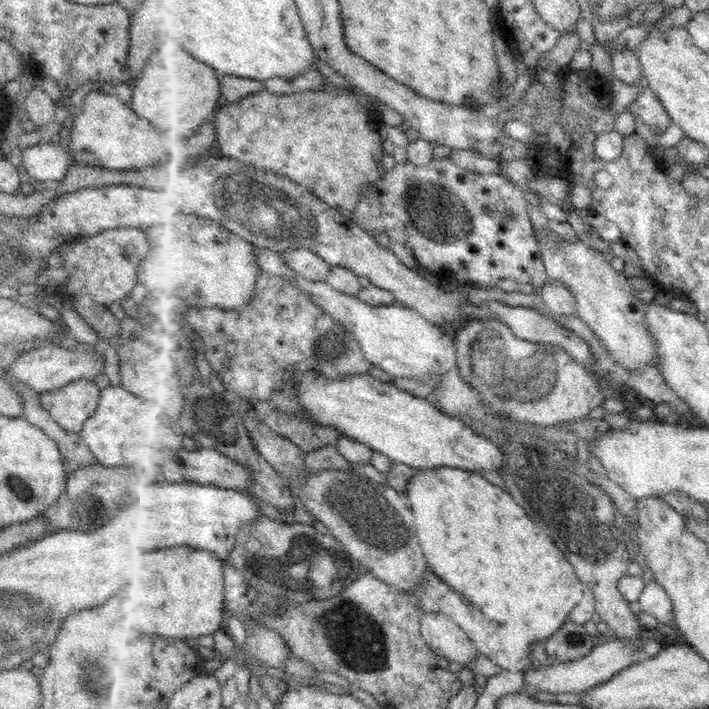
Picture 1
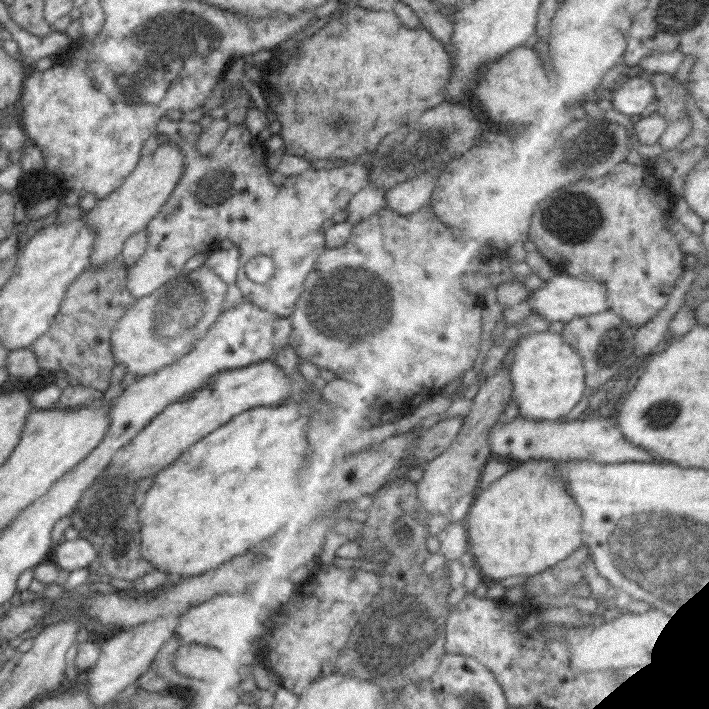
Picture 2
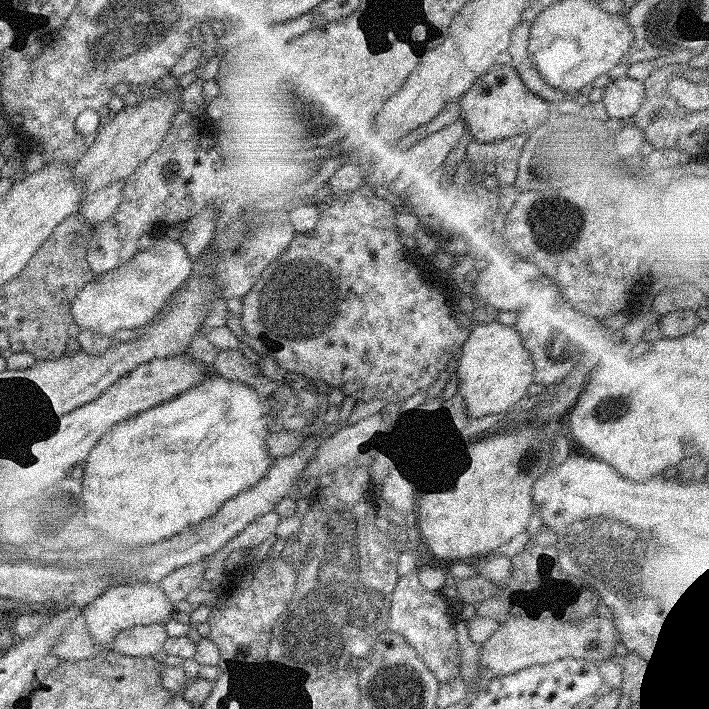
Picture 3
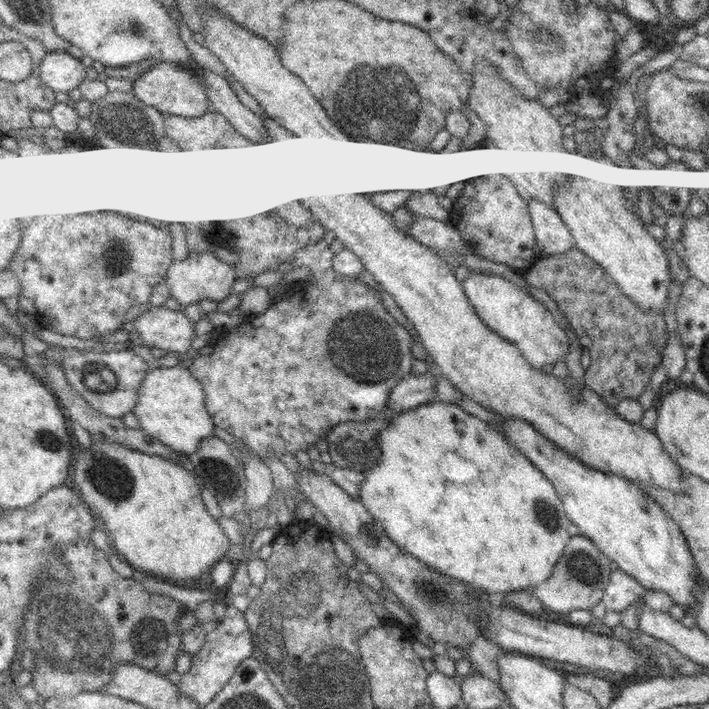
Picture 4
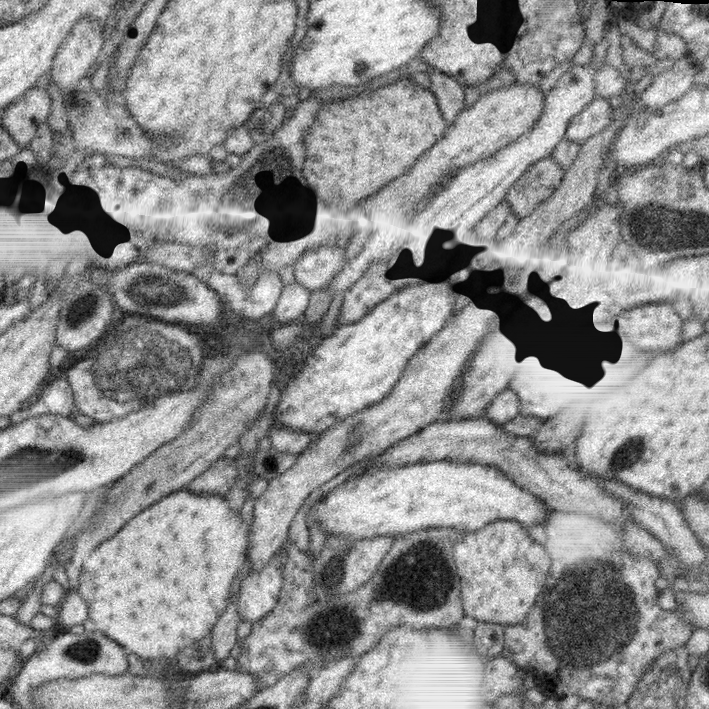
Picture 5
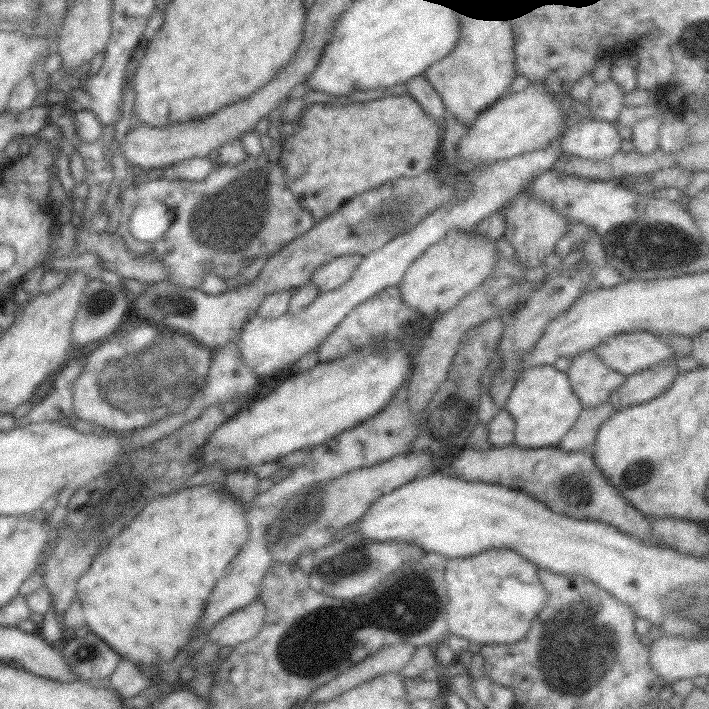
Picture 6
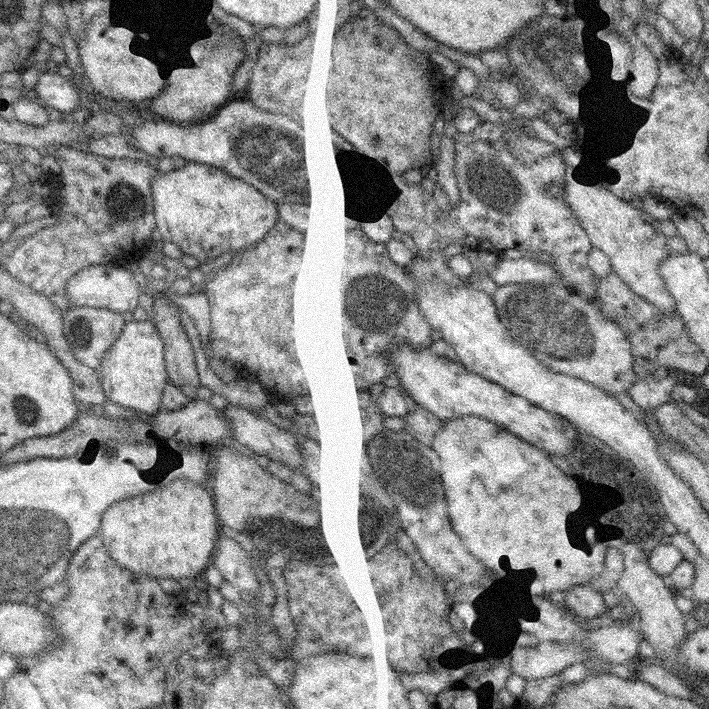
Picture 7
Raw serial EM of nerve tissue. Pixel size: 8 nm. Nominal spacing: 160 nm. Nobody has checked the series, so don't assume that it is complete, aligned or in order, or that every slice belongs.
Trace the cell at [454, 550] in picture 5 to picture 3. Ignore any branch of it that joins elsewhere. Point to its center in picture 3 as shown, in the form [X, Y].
[479, 499]

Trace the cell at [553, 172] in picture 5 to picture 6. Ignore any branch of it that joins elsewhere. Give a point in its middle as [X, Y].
[530, 227]

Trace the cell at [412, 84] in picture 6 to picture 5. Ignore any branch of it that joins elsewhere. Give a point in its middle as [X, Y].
[449, 95]

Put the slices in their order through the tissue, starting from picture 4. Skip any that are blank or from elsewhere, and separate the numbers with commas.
4, 3, 2, 7, 1, 6, 5

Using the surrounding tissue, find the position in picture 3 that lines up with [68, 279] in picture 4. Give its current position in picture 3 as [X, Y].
[609, 251]

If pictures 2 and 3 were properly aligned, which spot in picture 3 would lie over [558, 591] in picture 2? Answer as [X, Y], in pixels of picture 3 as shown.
[499, 577]

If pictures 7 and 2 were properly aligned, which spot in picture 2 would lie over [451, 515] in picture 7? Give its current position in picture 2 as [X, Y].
[271, 509]

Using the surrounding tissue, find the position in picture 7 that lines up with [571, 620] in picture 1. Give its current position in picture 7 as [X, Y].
[600, 587]

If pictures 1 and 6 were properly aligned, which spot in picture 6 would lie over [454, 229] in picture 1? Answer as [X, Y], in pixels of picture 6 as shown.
[204, 236]

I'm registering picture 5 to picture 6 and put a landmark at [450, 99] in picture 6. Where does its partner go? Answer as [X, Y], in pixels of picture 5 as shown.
[458, 82]

